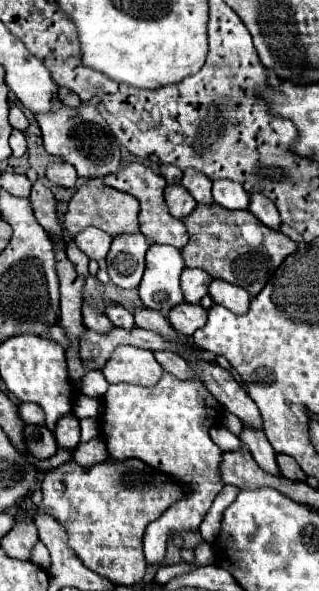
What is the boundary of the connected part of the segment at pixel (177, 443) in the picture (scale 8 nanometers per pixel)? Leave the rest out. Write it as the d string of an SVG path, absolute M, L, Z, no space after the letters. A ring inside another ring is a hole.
M190 366L188 380L180 380L174 374L164 372L158 384L152 388L142 388L142 386L124 384L124 382L110 384L108 392L102 398L102 406L104 406L100 416L102 436L106 440L106 446L112 458L140 458L142 462L166 474L176 476L190 490L190 494L184 500L176 502L170 508L168 530L164 528L164 522L160 522L162 516L154 520L152 524L148 524L144 532L146 562L160 564L164 560L166 540L170 532L198 530L200 526L200 534L204 542L214 542L216 534L220 532L222 514L236 500L240 490L233 485L225 485L221 479L220 470L218 471L222 452L216 450L208 430L214 424L212 417L214 410L220 408L220 403L208 392L202 376L196 372L196 366ZM214 496L216 496L216 506L212 506Z

